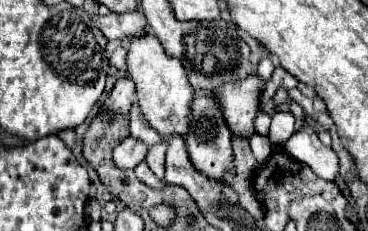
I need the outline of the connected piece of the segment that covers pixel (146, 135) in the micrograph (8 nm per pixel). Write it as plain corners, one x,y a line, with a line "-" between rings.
133,103
131,109
131,119
129,119
129,127
131,127
131,135
137,135
137,139
141,139
143,143
149,143
149,147
153,147
155,143
161,141
161,137
157,135
157,131
153,131
153,127
149,127
145,115
139,109
139,103

